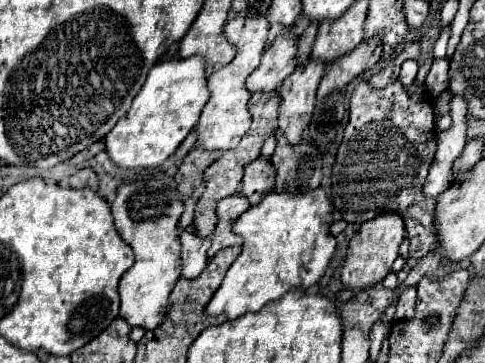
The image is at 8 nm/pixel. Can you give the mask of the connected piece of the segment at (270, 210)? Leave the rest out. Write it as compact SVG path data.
M323 189L307 195L275 195L269 191L259 205L249 207L233 223L233 233L243 239L241 253L203 311L207 315L225 313L227 319L237 319L249 311L261 311L291 289L307 291L313 287L325 273L335 251L335 237L329 231L331 223L329 199Z

